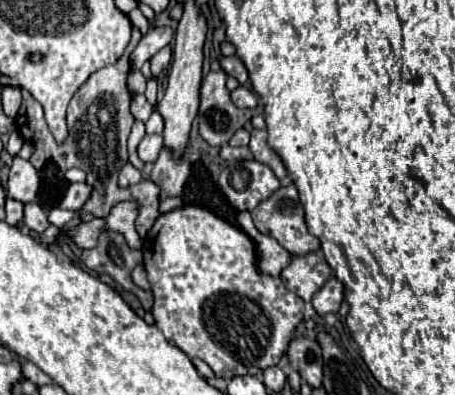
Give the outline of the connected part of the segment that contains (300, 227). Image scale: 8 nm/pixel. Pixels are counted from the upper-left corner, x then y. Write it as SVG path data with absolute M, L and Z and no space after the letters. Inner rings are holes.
M292 182L288 186L280 186L268 200L260 202L250 214L252 214L254 226L262 234L276 238L278 244L282 248L286 248L292 256L306 256L308 252L318 252L320 250L320 242L306 228L306 222L304 222L304 206L302 206L302 202L298 198L298 190L296 190L296 186Z

